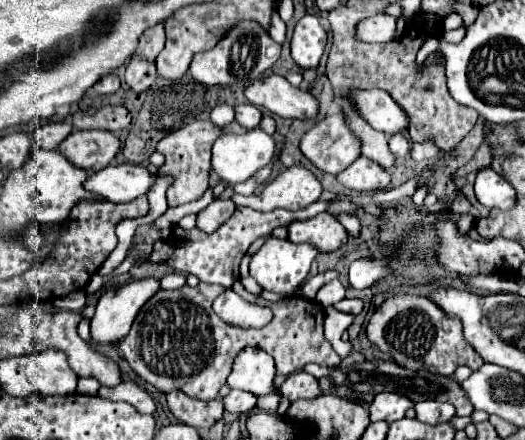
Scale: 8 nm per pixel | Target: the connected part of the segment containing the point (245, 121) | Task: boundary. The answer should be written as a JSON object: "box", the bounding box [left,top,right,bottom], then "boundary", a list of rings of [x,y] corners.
{"box":[235,104,261,128],"boundary":[[[235,104],[235,120],[243,128],[257,128],[261,120],[261,110],[253,104]]]}

